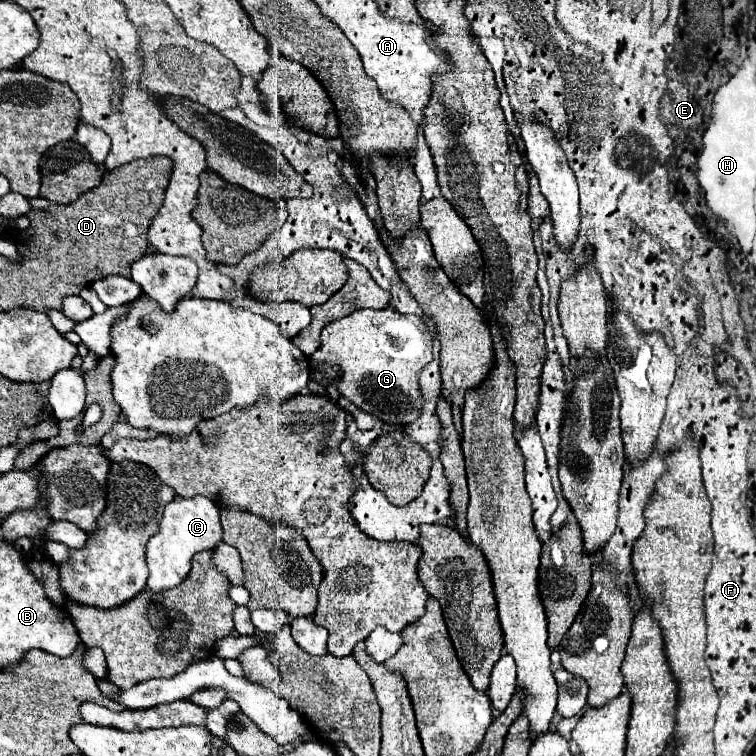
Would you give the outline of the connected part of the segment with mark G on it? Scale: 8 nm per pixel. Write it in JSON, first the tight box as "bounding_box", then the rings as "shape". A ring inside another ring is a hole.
{"bounding_box":[310,308,434,424],"shape":[[[392,308],[382,310],[356,310],[350,316],[332,320],[322,330],[322,344],[310,356],[312,366],[334,364],[338,366],[338,378],[328,380],[338,388],[338,392],[356,404],[360,410],[380,418],[390,424],[408,424],[416,420],[422,408],[422,396],[418,390],[418,372],[432,360],[432,336],[434,332],[426,328],[426,324],[414,314],[400,314]]]}

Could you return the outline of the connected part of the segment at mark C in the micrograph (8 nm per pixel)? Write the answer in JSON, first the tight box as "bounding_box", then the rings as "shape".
{"bounding_box":[144,496,222,592],"shape":[[[176,496],[164,508],[164,520],[160,530],[150,538],[146,562],[150,570],[150,578],[144,586],[144,592],[164,592],[176,588],[190,572],[190,560],[200,550],[212,550],[222,542],[222,524],[220,524],[220,508],[204,498],[182,498]]]}

